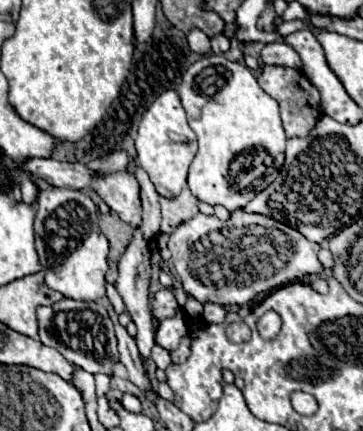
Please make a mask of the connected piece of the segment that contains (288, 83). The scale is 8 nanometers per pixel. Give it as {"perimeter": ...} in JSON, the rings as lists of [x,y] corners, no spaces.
{"perimeter":[[[264,66],[262,74],[258,78],[260,88],[270,94],[280,104],[280,116],[286,130],[286,136],[306,136],[316,120],[320,118],[320,94],[318,90],[306,80],[306,76],[300,70],[284,68],[284,66]]]}

